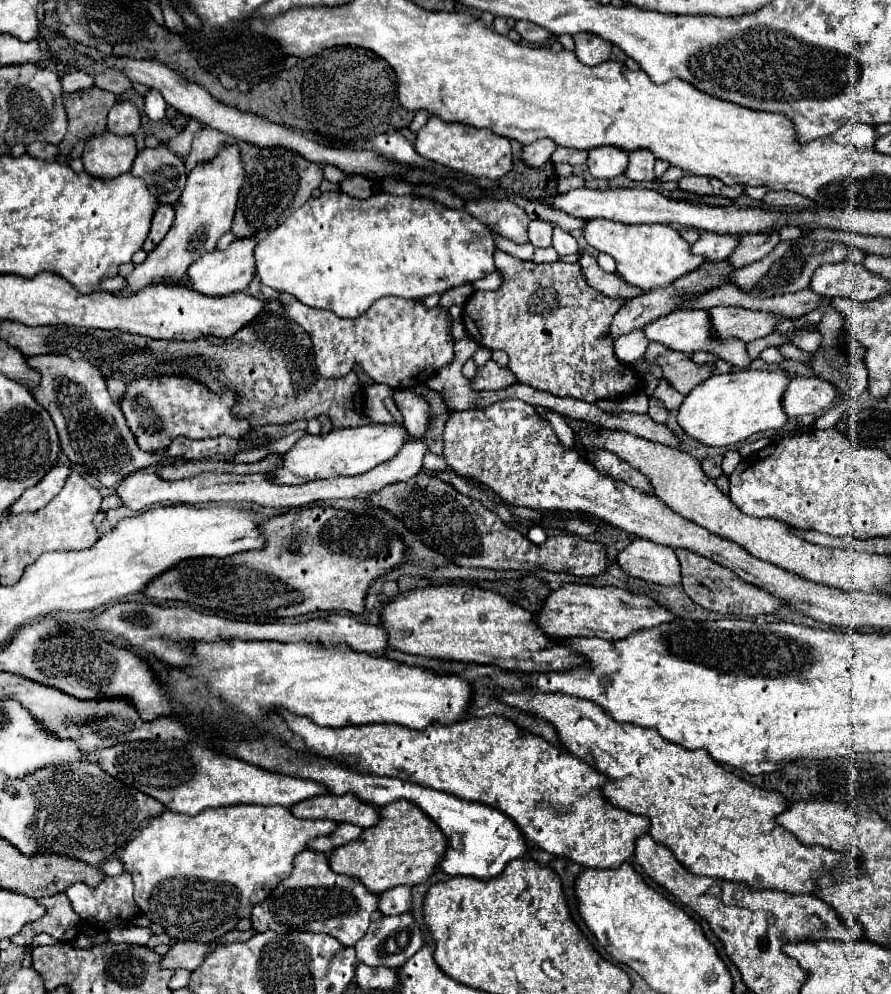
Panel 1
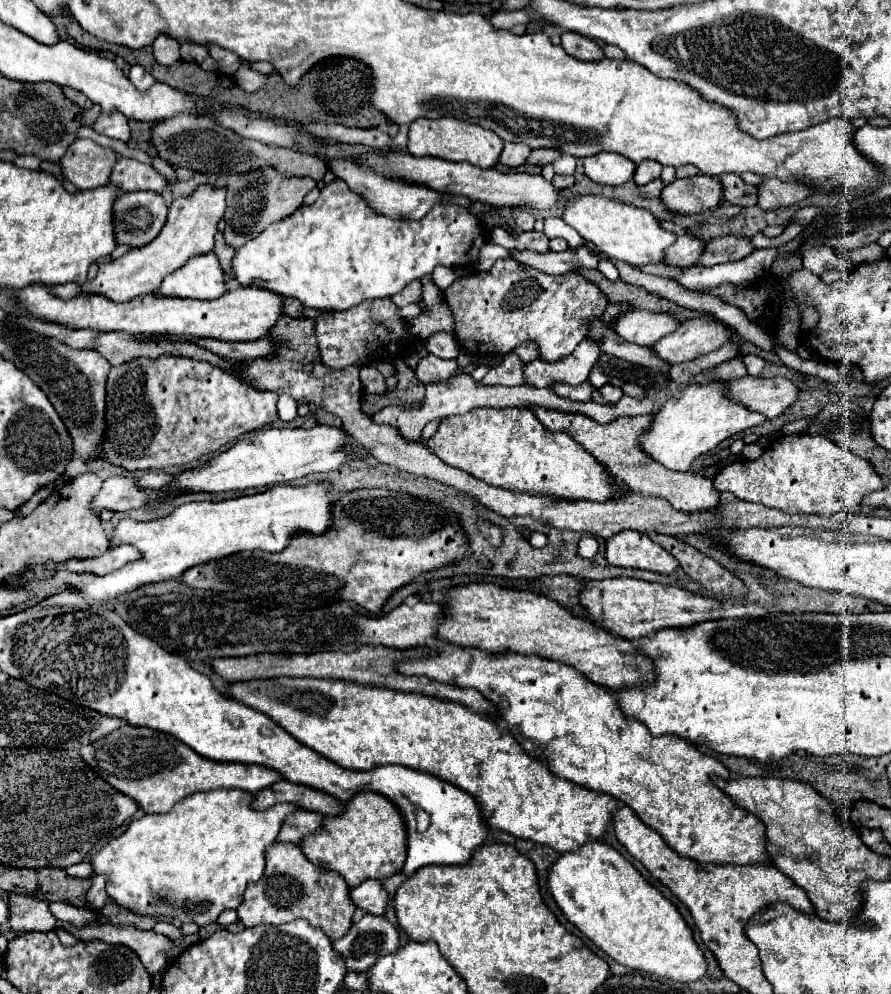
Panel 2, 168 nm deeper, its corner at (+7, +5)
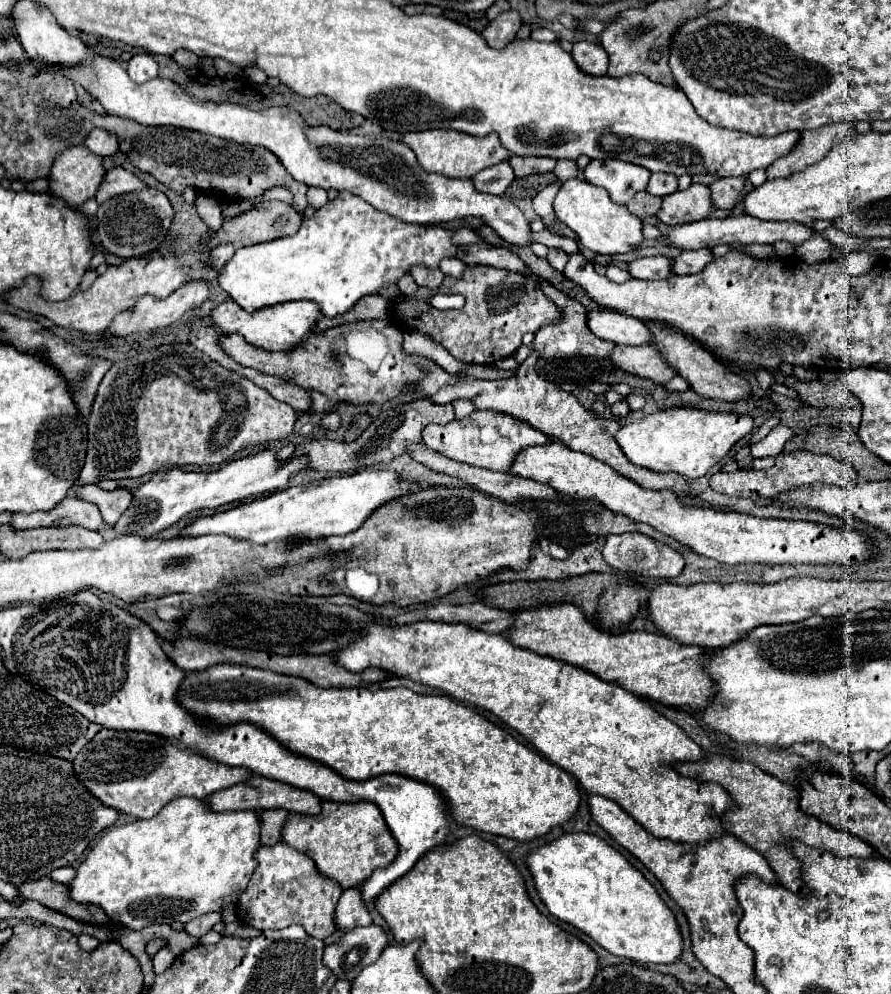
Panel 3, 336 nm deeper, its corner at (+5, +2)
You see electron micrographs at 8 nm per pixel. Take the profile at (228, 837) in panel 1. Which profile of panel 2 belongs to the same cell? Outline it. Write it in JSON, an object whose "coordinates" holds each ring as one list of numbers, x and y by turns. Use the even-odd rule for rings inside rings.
{"coordinates":[[242,790,190,794,168,814,146,814,132,820,122,836,110,840,92,856,92,874,104,874,108,898,138,916,166,916,176,922,196,922,198,926,212,924,220,912,240,906,248,882,260,880,266,846,276,842,282,820,296,810,294,804,286,802,268,810,254,810,250,804,252,796]]}

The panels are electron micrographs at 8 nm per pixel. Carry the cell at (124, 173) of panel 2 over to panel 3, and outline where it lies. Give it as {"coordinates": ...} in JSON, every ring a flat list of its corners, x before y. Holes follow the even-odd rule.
{"coordinates":[[118,165,118,167,112,167,110,171,106,171,106,177,104,177,104,181,96,193,96,201,104,203,116,195,142,191,142,189,146,189,146,183,136,173]]}

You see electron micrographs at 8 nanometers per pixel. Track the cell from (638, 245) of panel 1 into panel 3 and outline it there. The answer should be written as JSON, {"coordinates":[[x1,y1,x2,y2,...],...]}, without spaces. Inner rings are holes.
{"coordinates":[[572,179,562,183,562,189,554,199,554,211,556,217,578,235,582,247,596,253,626,253,634,251,644,241,642,221,624,205,614,203,602,187,590,185,588,181]]}

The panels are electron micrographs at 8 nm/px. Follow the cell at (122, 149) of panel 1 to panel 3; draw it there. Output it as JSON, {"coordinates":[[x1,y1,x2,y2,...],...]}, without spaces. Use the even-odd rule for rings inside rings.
{"coordinates":[[86,145,68,147,58,155,50,171,50,193,66,199,70,207,78,207,96,195,104,173,102,157,94,155]]}

